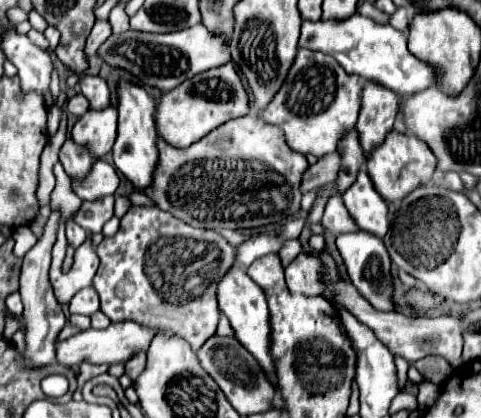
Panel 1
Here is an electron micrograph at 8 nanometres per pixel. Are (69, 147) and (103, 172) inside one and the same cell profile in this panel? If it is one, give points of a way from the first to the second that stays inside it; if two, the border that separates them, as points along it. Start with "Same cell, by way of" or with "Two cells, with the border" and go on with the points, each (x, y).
Two cells, with the border (72, 180), (83, 180), (84, 178), (86, 178), (86, 176), (90, 173), (92, 166), (99, 159)

